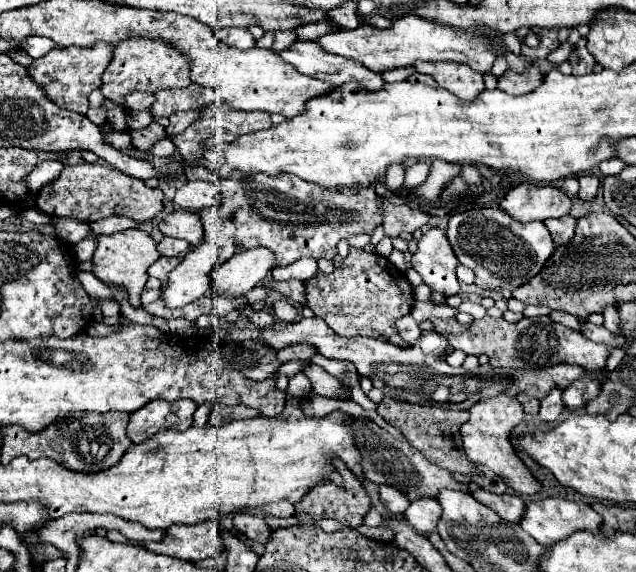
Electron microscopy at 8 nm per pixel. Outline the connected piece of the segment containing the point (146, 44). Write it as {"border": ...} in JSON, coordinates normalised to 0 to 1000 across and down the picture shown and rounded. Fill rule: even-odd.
{"border":[[[192,72],[179,82],[176,107],[160,128],[160,166],[179,184],[195,191],[195,170],[208,159],[252,159],[252,156],[289,156],[299,149],[292,100],[274,93],[258,72]]]}

